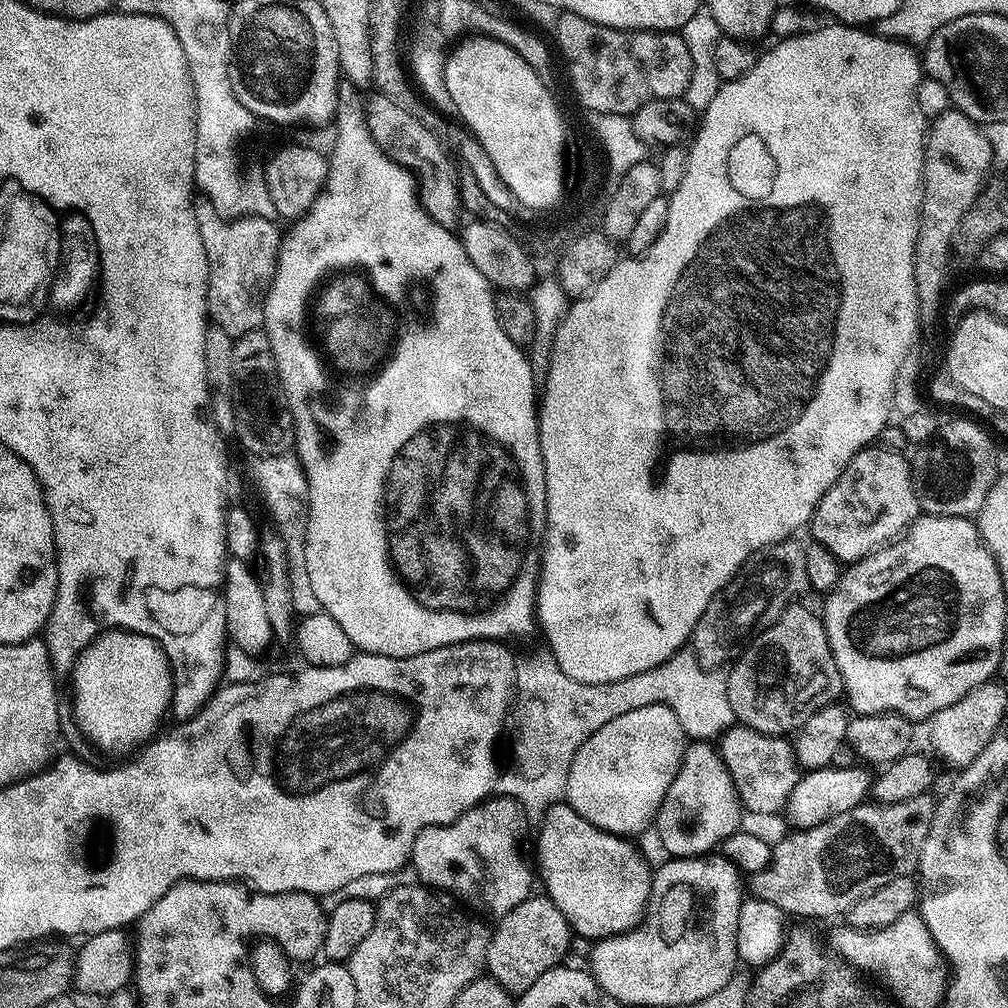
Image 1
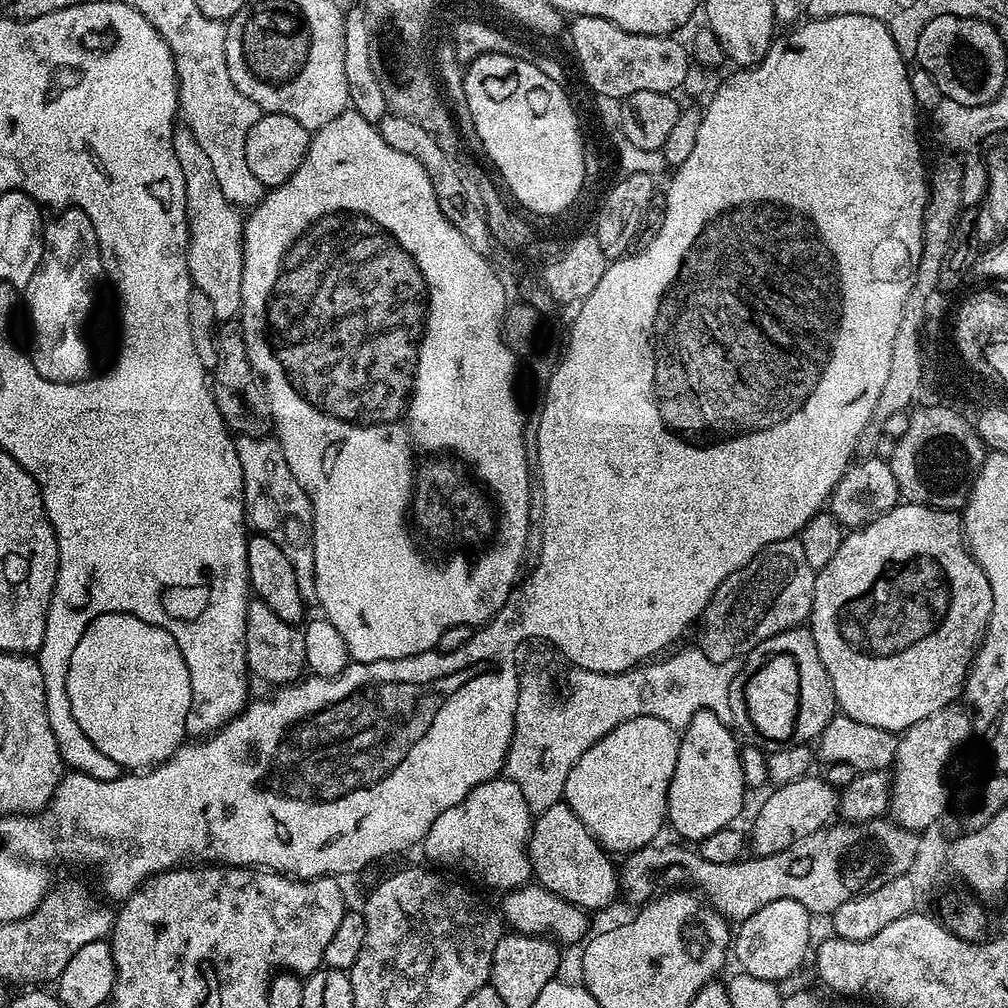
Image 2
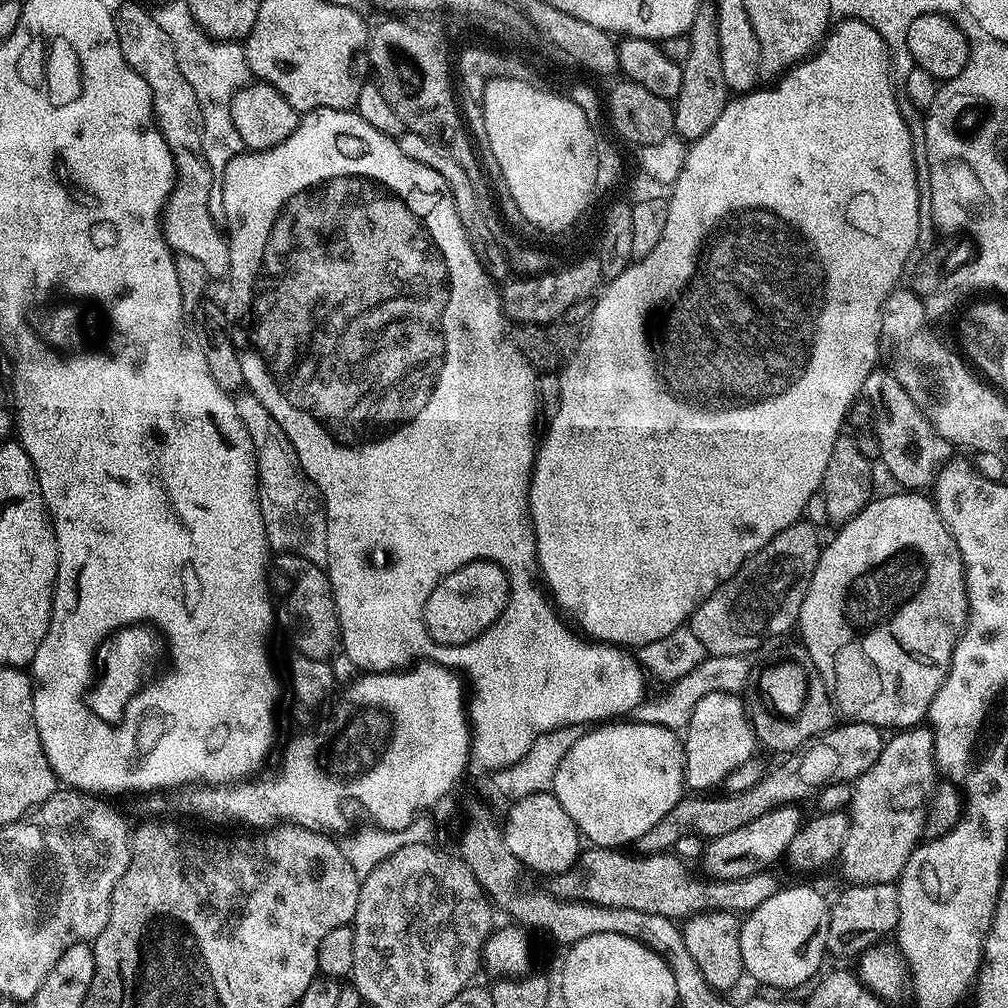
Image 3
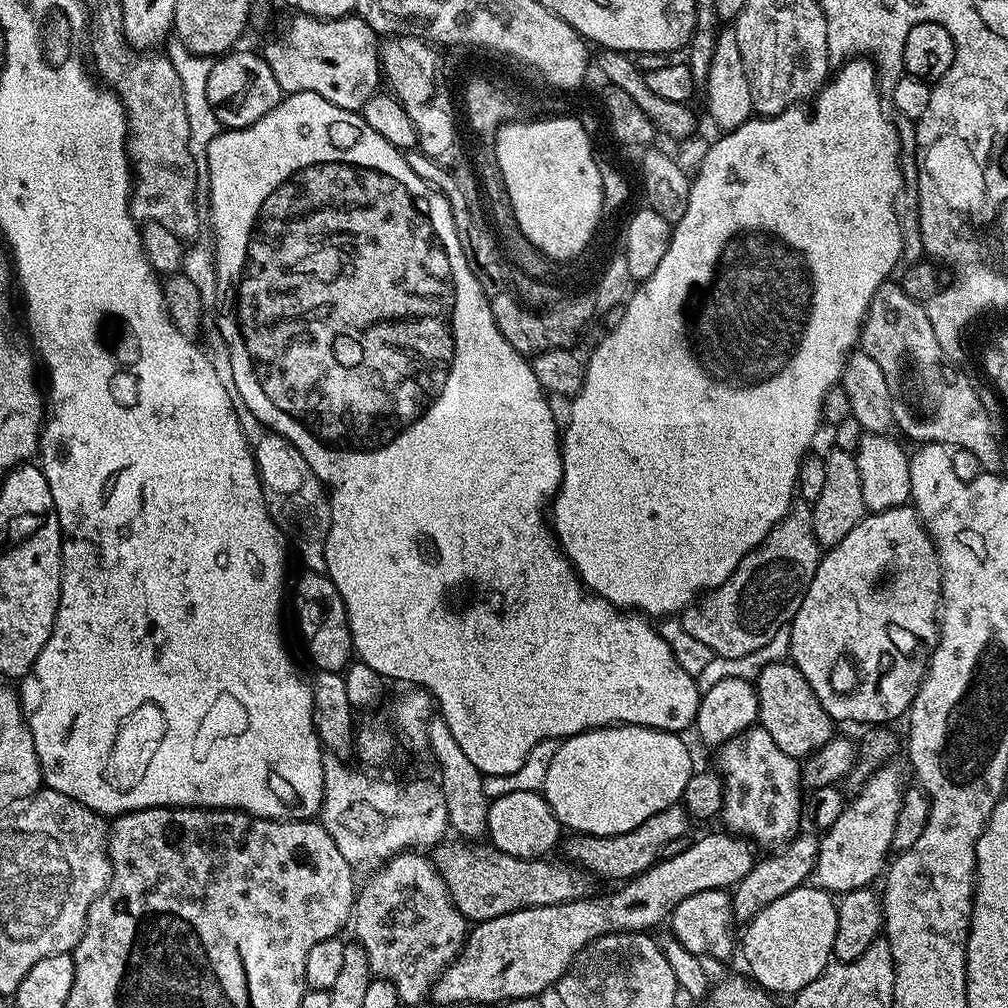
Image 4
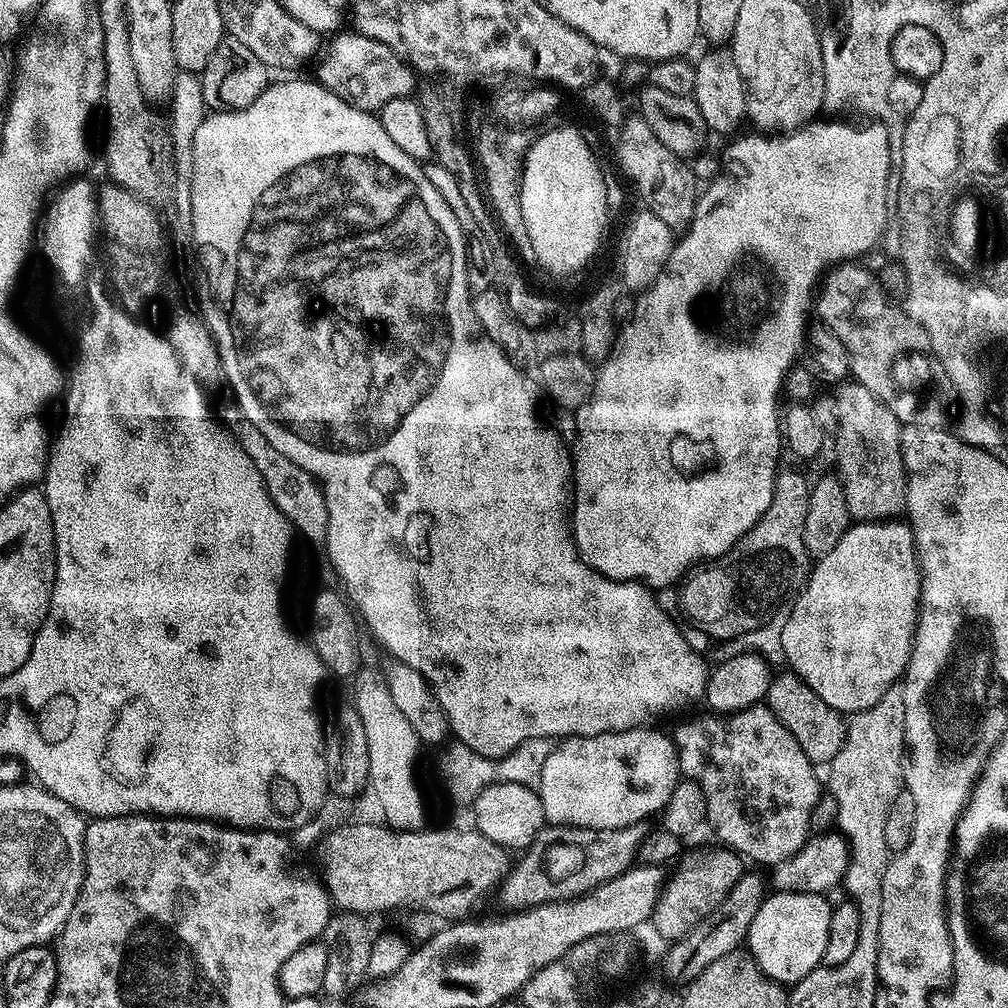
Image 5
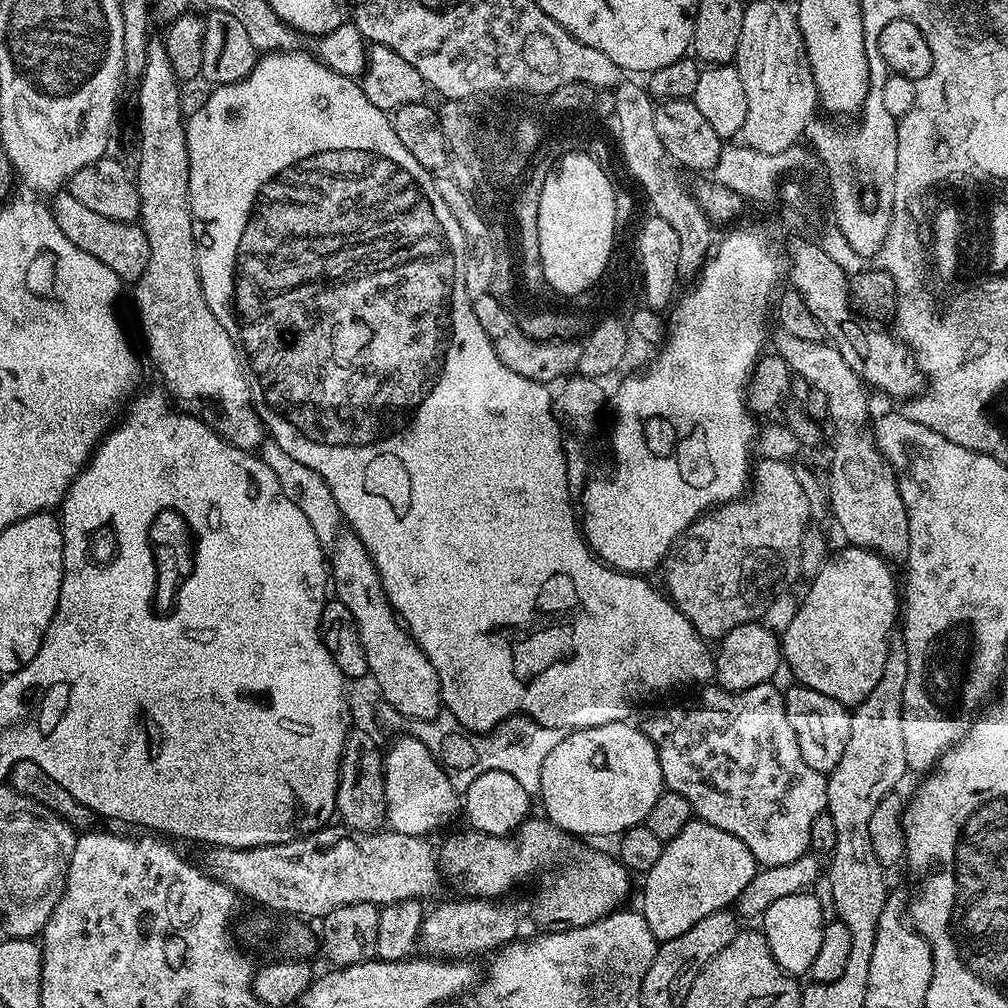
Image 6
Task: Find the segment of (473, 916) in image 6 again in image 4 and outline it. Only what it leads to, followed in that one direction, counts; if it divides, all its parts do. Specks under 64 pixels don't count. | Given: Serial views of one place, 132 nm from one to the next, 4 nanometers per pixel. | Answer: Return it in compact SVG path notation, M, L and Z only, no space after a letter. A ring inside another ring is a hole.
M673 806L646 818L646 822L642 822L642 826L634 826L634 830L626 830L626 834L577 835L572 838L576 840L572 840L568 844L569 857L567 856L567 859L574 862L575 867L593 877L596 875L601 876L604 880L616 880L612 882L627 882L660 860L662 846L666 846L666 842L683 841L684 835L688 832L688 824L690 825L690 817L683 807Z

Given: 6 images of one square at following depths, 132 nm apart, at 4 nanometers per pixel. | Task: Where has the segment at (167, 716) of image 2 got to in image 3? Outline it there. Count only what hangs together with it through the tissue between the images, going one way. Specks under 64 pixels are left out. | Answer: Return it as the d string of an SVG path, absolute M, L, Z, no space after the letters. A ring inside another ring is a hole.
M128 625L108 636L97 648L98 673L86 694L86 704L96 717L109 725L119 723L140 686L151 672L160 652L157 633L145 625Z

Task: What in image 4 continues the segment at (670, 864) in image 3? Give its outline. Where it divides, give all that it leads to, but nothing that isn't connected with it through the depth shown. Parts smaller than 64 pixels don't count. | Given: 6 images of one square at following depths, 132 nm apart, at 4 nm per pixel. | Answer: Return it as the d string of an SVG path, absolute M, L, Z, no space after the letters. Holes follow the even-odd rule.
M472 842L456 843L460 844L437 844L430 859L444 879L444 886L453 904L469 922L498 918L523 908L565 904L589 895L589 877L571 863L551 864L548 858L523 860L491 846L476 848L480 846Z

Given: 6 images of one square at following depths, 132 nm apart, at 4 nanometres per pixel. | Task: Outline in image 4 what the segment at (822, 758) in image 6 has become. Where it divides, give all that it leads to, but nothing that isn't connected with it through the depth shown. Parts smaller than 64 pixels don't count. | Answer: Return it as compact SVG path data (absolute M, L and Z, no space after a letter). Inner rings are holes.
M791 662L767 664L756 675L754 687L758 700L759 727L764 728L766 734L770 734L770 738L774 738L774 742L778 742L778 750L797 758L807 758L813 752L817 752L828 740L833 739L834 732L832 732L832 727L834 727L834 721L832 717L826 714L822 702L818 702L818 698L810 690L810 684L806 682L806 678L802 678L802 674L797 670L795 664Z

